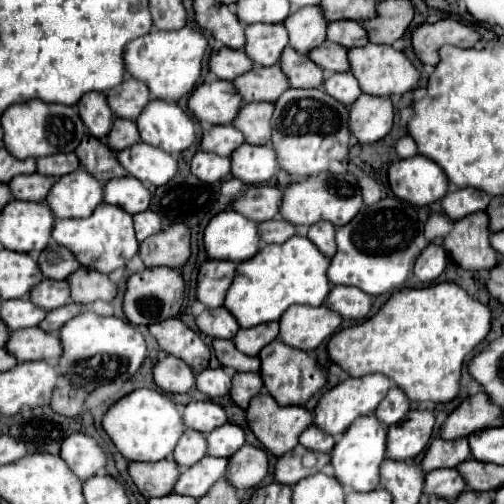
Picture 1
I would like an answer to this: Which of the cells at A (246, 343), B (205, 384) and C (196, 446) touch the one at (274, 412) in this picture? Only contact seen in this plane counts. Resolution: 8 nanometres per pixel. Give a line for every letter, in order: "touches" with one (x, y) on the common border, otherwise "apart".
A: apart
B: apart
C: apart

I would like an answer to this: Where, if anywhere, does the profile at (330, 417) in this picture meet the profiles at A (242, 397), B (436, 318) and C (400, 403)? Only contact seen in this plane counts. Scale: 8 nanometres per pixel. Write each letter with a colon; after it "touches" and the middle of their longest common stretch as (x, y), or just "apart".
A: apart
B: touches (372, 373)
C: touches (382, 399)

